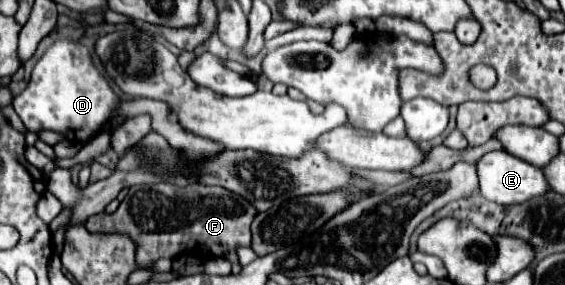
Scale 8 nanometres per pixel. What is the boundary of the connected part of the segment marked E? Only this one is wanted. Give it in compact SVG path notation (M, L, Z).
M493 150L483 154L477 160L477 176L479 176L479 194L485 200L497 202L497 204L521 204L537 194L545 194L549 190L547 182L543 180L543 174L539 168L535 168L529 162L523 162L521 158L503 152L503 150Z

